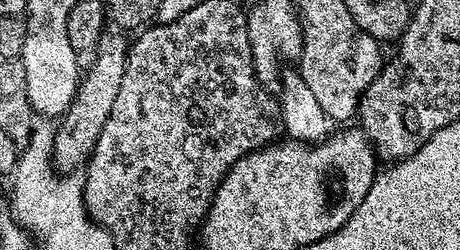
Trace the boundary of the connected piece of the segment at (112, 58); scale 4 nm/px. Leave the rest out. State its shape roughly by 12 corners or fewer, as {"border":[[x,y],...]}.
{"border":[[103,31],[54,135],[72,172],[89,159],[127,64],[128,40]]}

